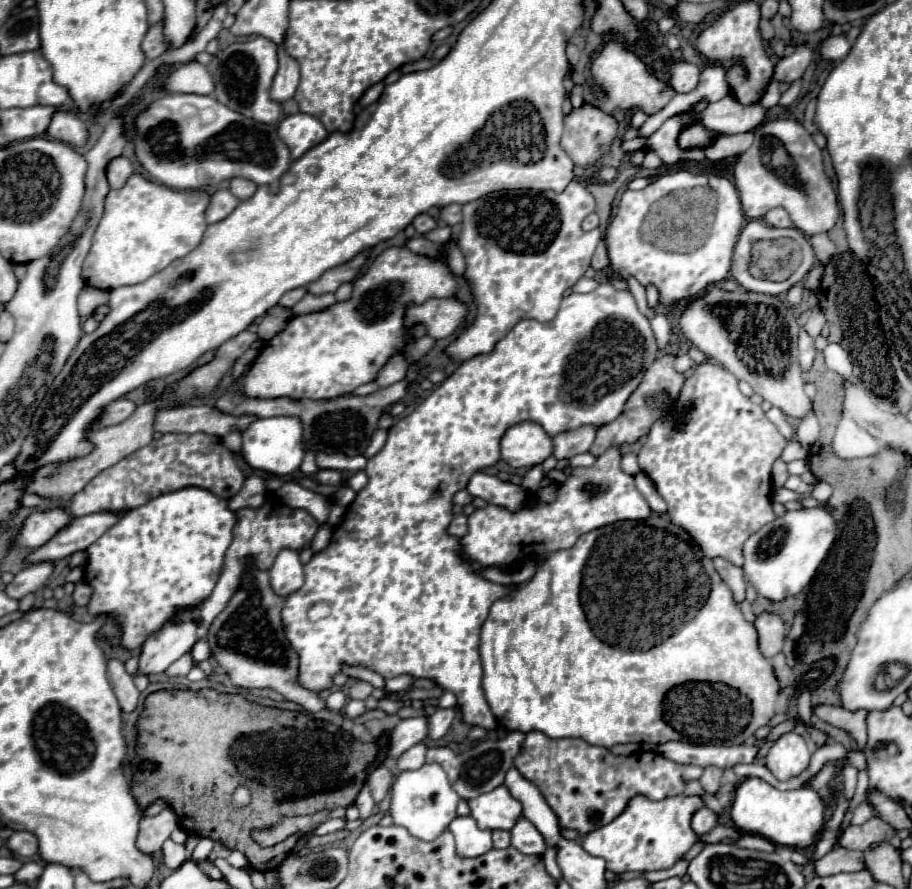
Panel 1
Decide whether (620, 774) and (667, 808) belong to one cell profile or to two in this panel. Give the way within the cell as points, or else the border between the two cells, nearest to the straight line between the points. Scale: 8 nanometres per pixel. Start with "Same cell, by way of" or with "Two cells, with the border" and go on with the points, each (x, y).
Two cells, with the border (600, 827), (608, 825), (616, 817), (619, 817), (628, 807), (628, 803), (638, 795), (643, 795), (652, 801), (662, 801), (666, 797), (684, 794)

